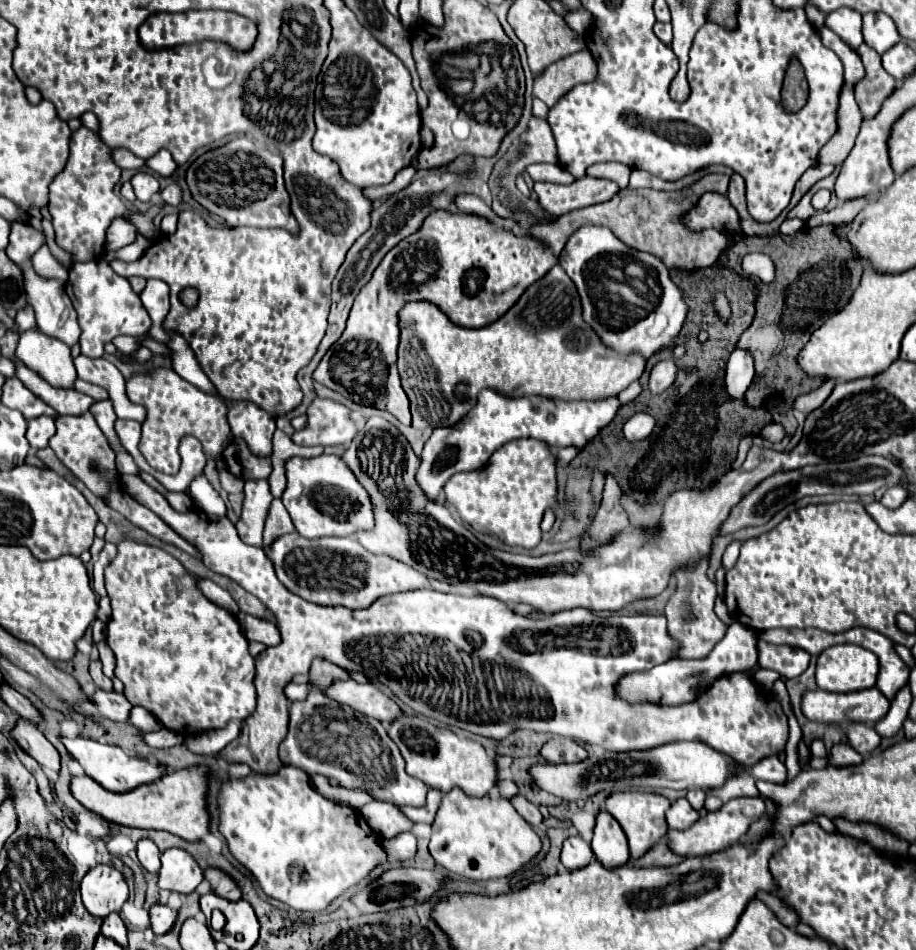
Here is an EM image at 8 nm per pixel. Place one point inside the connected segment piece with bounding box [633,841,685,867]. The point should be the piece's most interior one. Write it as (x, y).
(658, 856)

